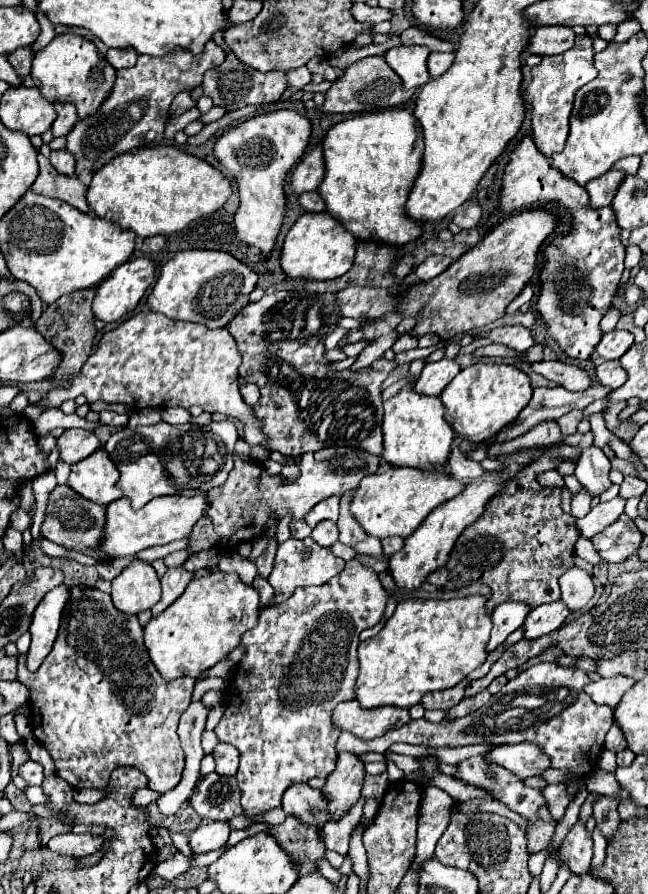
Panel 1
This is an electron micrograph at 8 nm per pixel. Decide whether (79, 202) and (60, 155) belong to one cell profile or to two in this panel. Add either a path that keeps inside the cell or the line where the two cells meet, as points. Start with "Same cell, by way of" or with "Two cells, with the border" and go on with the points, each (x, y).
Two cells, with the border (48, 157), (52, 166), (54, 166), (54, 168), (56, 168), (56, 170), (59, 173), (62, 173), (65, 176), (75, 175)

